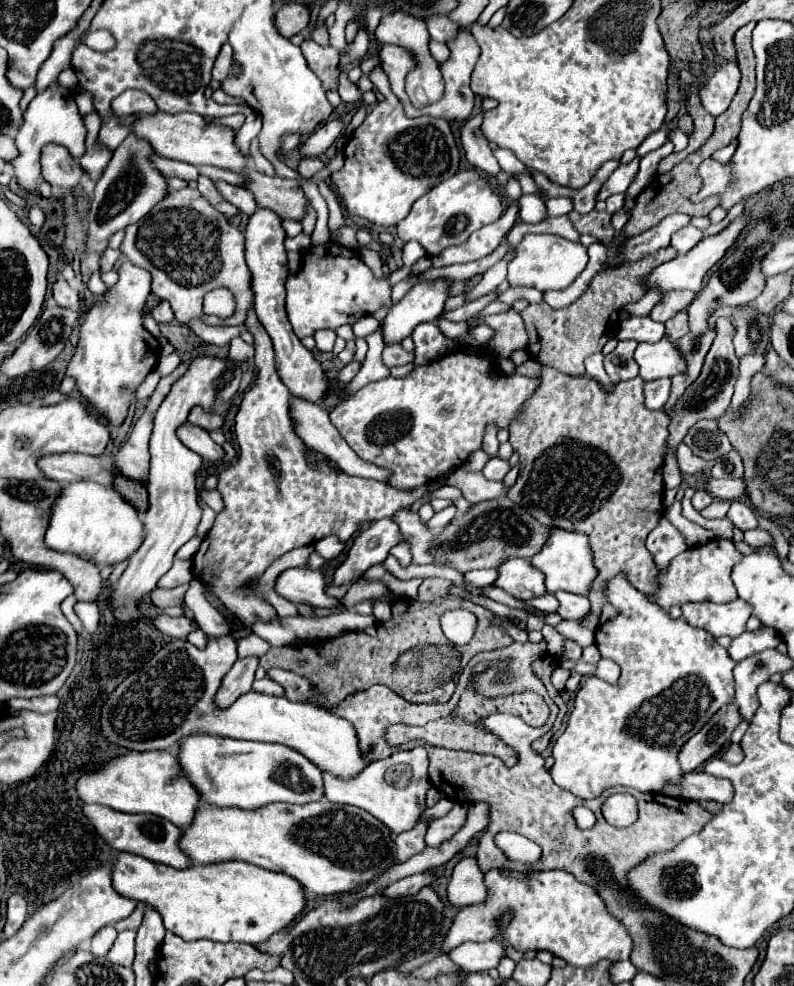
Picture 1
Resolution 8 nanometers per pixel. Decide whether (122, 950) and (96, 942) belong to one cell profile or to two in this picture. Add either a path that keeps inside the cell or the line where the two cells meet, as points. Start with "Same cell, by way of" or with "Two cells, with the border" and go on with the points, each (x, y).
Two cells, with the border (106, 956), (109, 954), (111, 947), (113, 947), (118, 932)

